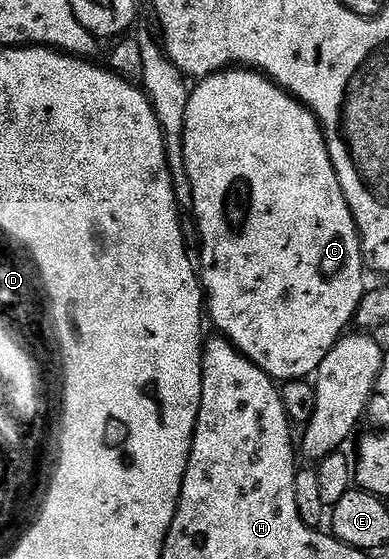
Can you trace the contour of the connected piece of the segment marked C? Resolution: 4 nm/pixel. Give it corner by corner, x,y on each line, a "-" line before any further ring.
227,69
208,75
193,84
189,92
183,129
183,159
186,162
187,175
191,181
192,209
198,218
198,235
202,238
202,263
200,259
200,282
204,292
204,307
208,319
219,327
221,334
234,344
236,350
251,359
264,374
275,381
306,379
313,376
318,366
328,357
328,353
339,339
347,334
354,323
354,314
368,288
364,278
364,260
362,242
356,221
352,217
352,209
344,197
344,189
340,189
340,181
336,177
336,169
330,160
326,148
326,136
318,119
298,99
275,85
260,71
249,69

